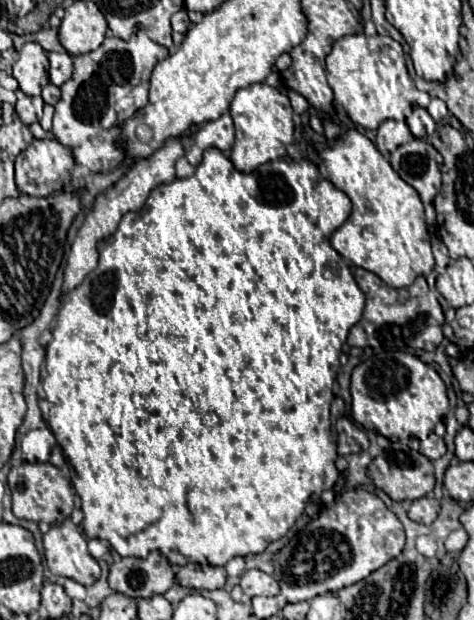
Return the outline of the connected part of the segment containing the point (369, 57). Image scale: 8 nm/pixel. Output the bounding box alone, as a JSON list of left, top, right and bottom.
[325,33,429,131]

